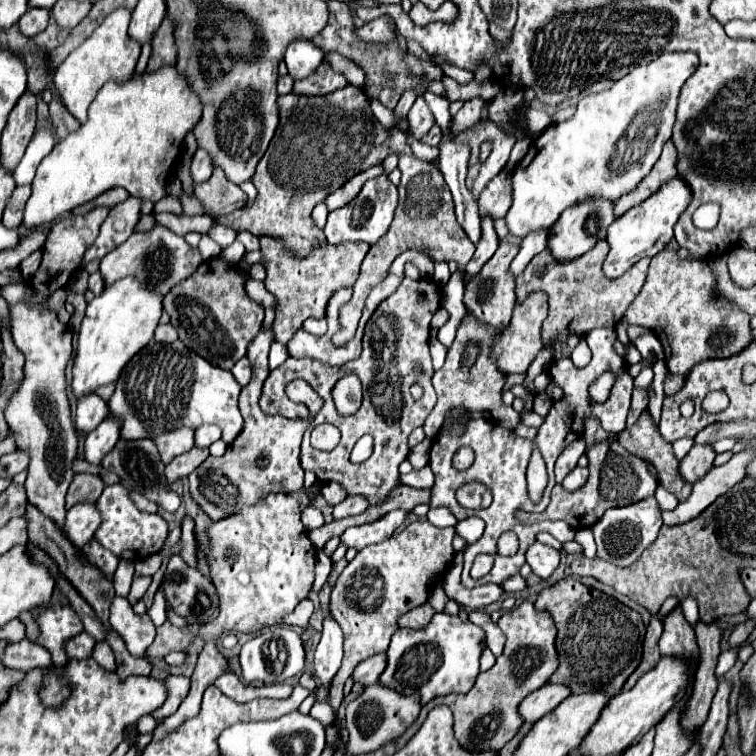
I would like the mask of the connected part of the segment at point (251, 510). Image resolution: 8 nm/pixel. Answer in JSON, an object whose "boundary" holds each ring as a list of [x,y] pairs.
{"boundary":[[[269,493],[265,499],[259,501],[259,505],[245,507],[239,513],[229,515],[207,527],[209,547],[205,555],[209,563],[209,577],[221,597],[221,611],[216,619],[201,627],[205,647],[199,653],[197,667],[191,675],[191,691],[185,697],[183,705],[155,729],[155,739],[169,729],[173,731],[189,717],[195,717],[201,705],[203,691],[219,675],[227,673],[227,659],[217,651],[217,637],[223,631],[257,633],[263,627],[277,625],[281,617],[289,615],[299,605],[299,601],[309,595],[317,557],[315,547],[305,533],[307,531],[301,523],[301,509],[297,499],[285,493]]]}

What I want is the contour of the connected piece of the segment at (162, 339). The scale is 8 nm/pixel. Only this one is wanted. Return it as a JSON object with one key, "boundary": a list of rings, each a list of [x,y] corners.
{"boundary":[[[159,325],[155,331],[155,339],[159,343],[173,343],[177,339],[177,329],[173,329],[173,325]]]}

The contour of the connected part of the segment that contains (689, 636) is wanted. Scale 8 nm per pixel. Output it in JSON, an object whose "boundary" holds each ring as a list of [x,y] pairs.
{"boundary":[[[675,607],[667,617],[665,617],[665,629],[659,639],[659,649],[661,655],[675,655],[675,657],[687,657],[695,659],[697,657],[697,641],[693,627],[687,623],[681,607]]]}

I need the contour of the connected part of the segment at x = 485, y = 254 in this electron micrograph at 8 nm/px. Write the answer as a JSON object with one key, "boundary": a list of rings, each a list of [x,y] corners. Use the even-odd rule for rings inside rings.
{"boundary":[[[481,217],[481,241],[477,243],[477,251],[473,255],[473,259],[467,263],[465,271],[469,277],[477,275],[481,271],[481,267],[493,257],[493,253],[499,247],[499,237],[495,233],[493,227],[493,219],[491,217]]]}

